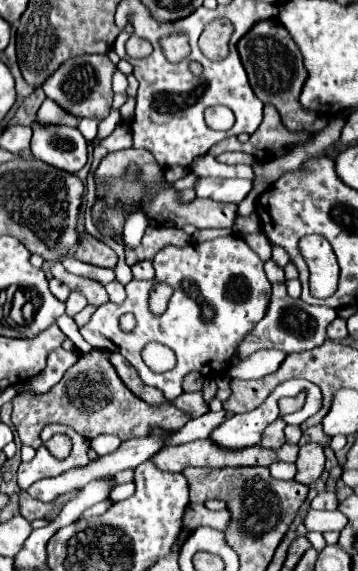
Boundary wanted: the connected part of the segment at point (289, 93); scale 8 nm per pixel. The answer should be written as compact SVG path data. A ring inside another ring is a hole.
M264 19L256 23L240 41L238 41L238 53L242 59L242 65L248 73L248 81L252 85L252 91L262 99L262 103L272 103L280 117L282 125L288 131L300 133L318 133L326 127L326 119L320 119L314 111L304 111L300 107L300 91L308 79L308 71L304 67L302 53L298 45L294 43L292 35L284 29L284 25L278 19Z

